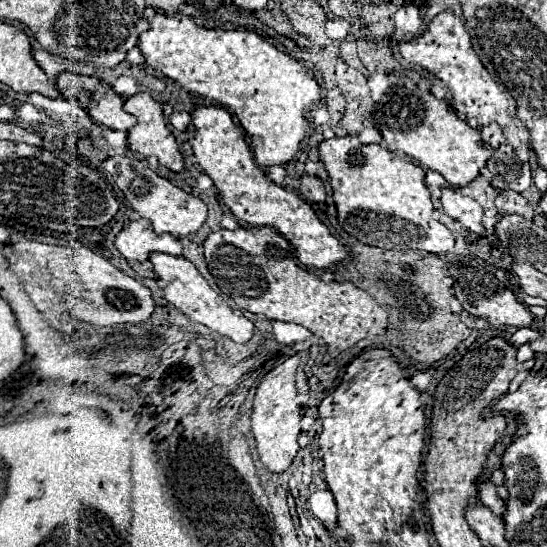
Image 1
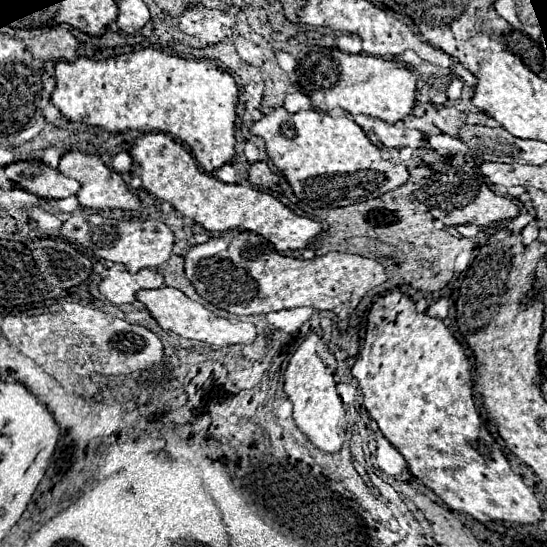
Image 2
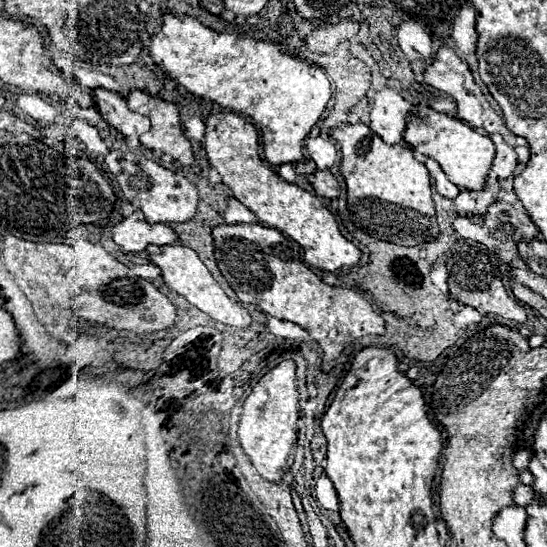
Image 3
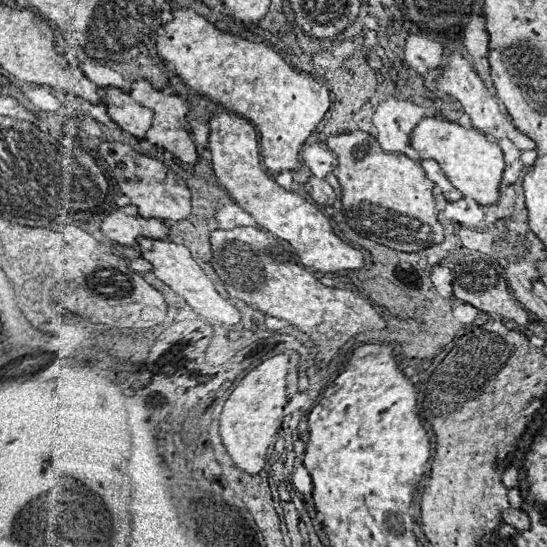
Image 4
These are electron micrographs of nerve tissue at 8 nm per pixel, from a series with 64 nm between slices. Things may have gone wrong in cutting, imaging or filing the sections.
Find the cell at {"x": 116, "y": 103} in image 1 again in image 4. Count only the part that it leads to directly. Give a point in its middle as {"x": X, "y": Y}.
{"x": 125, "y": 112}

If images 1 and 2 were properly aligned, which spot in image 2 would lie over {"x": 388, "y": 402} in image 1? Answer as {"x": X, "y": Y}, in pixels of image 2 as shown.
{"x": 416, "y": 344}

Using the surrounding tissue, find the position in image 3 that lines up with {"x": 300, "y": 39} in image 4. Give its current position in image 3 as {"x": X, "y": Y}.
{"x": 298, "y": 32}

